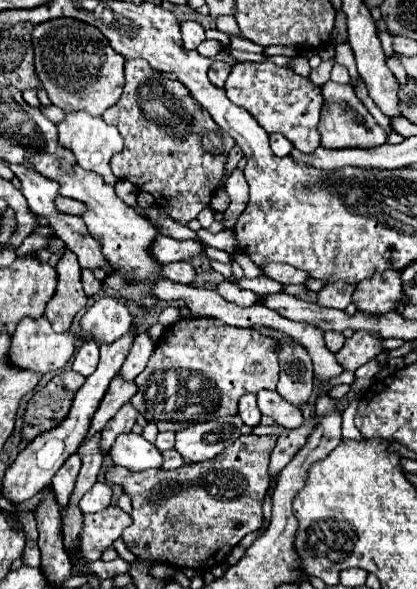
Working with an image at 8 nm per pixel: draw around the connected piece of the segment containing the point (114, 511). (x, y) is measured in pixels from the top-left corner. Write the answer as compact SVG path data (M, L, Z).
M109 506L95 514L85 514L85 524L81 530L81 556L89 562L99 560L103 550L113 546L113 542L121 538L127 526L131 526L131 516L119 506Z

